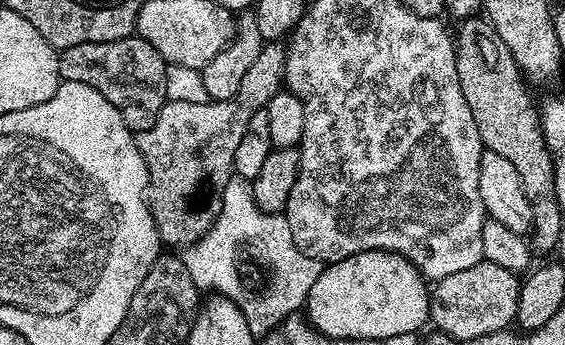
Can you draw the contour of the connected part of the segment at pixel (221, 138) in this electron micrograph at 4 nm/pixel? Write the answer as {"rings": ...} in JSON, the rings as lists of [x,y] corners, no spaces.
{"rings":[[[267,42],[260,49],[260,57],[252,61],[248,73],[240,80],[240,89],[235,98],[215,99],[209,103],[196,101],[168,101],[160,109],[156,121],[148,129],[137,132],[138,148],[144,157],[144,165],[148,173],[148,202],[154,224],[158,230],[159,240],[170,249],[185,249],[195,243],[216,221],[220,213],[220,201],[224,193],[224,185],[228,185],[230,176],[234,174],[236,149],[244,133],[248,129],[248,121],[256,117],[256,113],[265,109],[268,101],[283,90],[286,78],[286,47],[281,42]]]}

